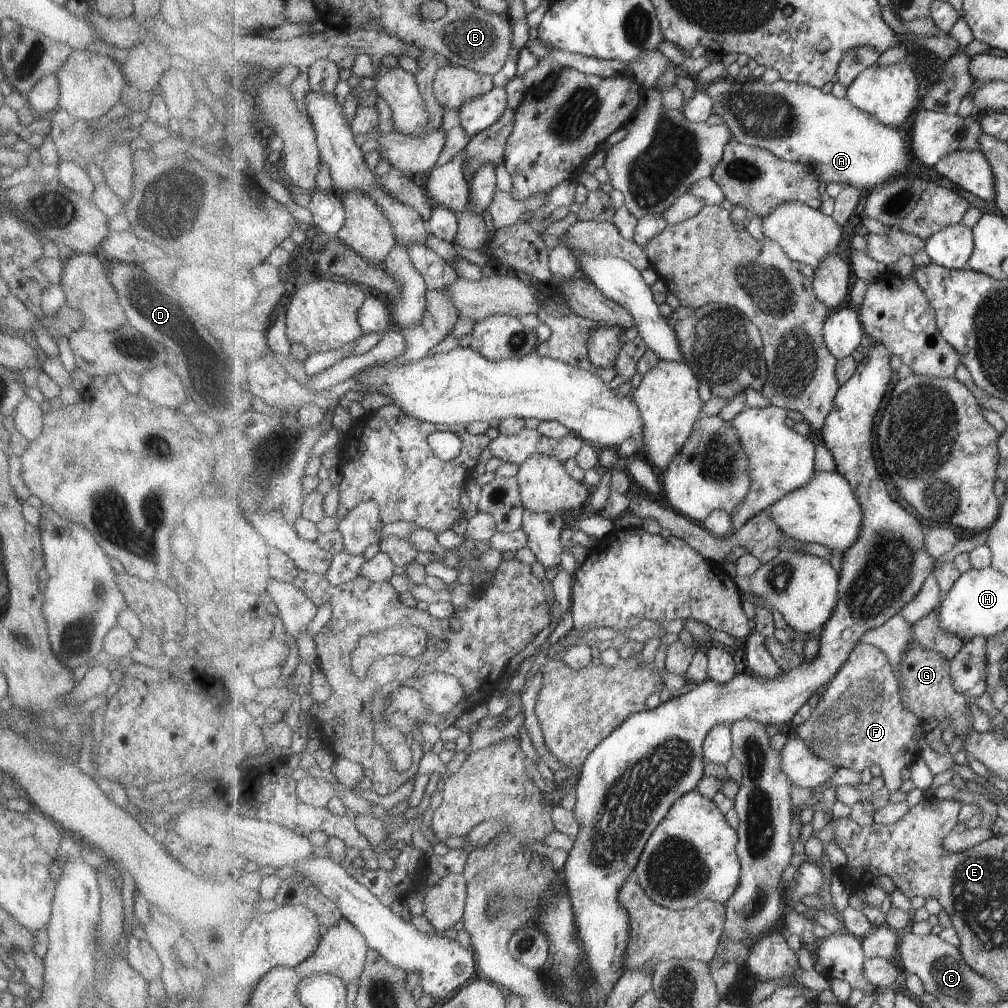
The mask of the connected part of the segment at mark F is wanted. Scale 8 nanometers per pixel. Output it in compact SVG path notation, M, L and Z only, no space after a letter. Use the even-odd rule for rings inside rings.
M859 643L843 668L827 688L820 693L819 703L804 725L792 730L793 737L803 739L811 751L821 758L831 759L839 768L857 772L878 765L891 793L901 788L899 772L919 760L915 731L921 719L906 709L898 675L888 656L879 647Z

